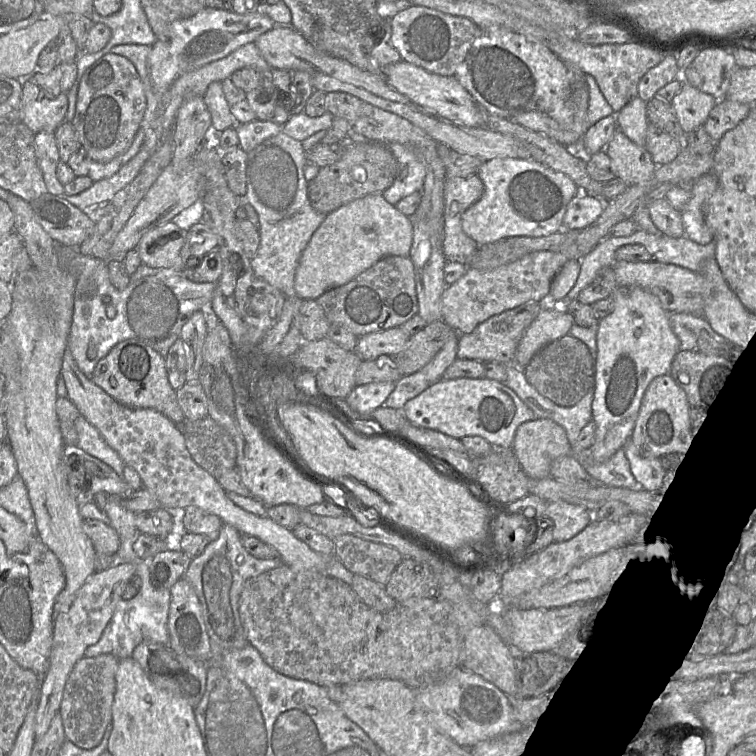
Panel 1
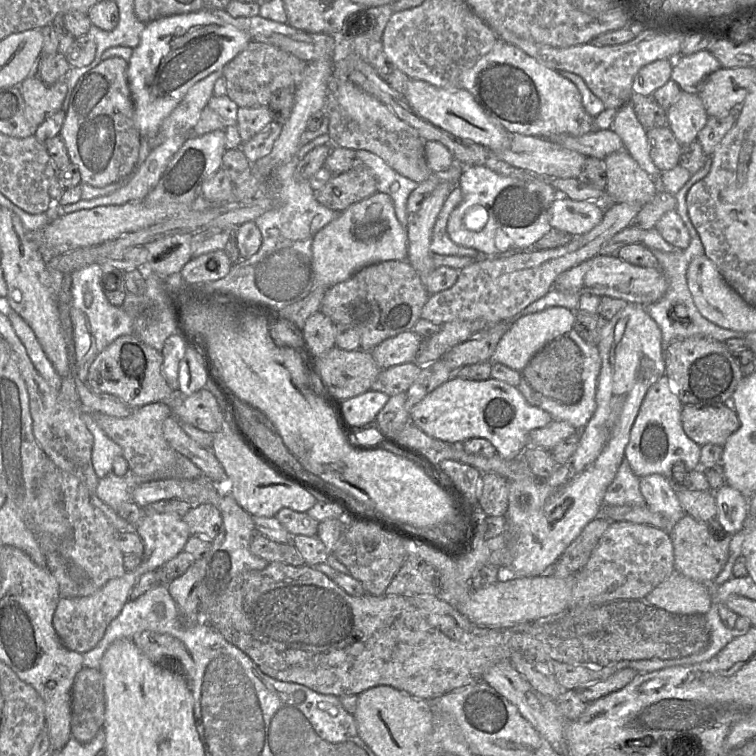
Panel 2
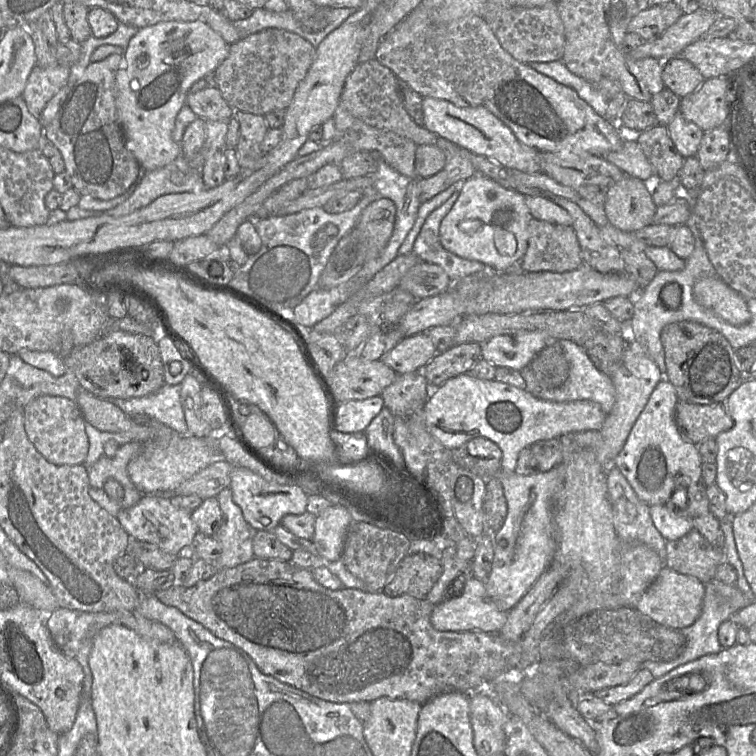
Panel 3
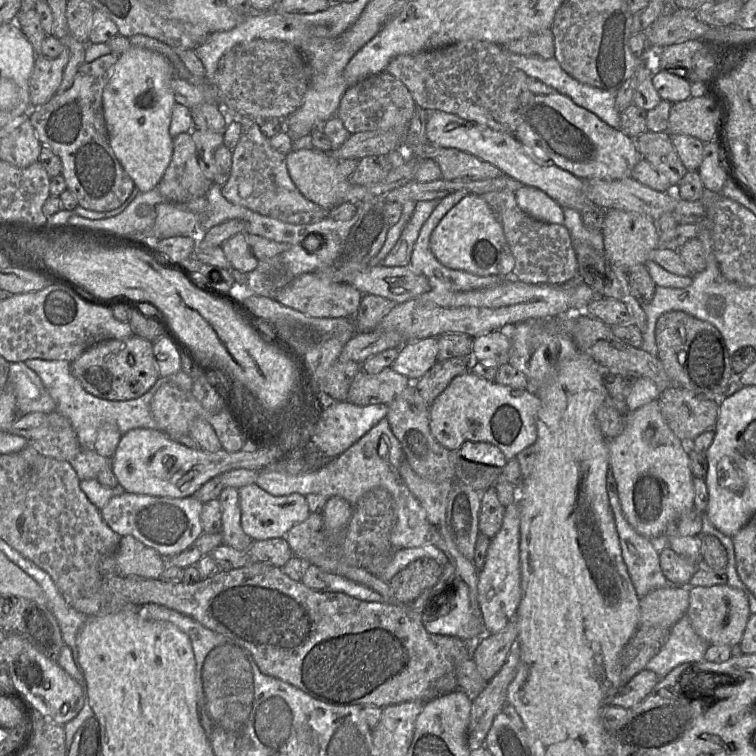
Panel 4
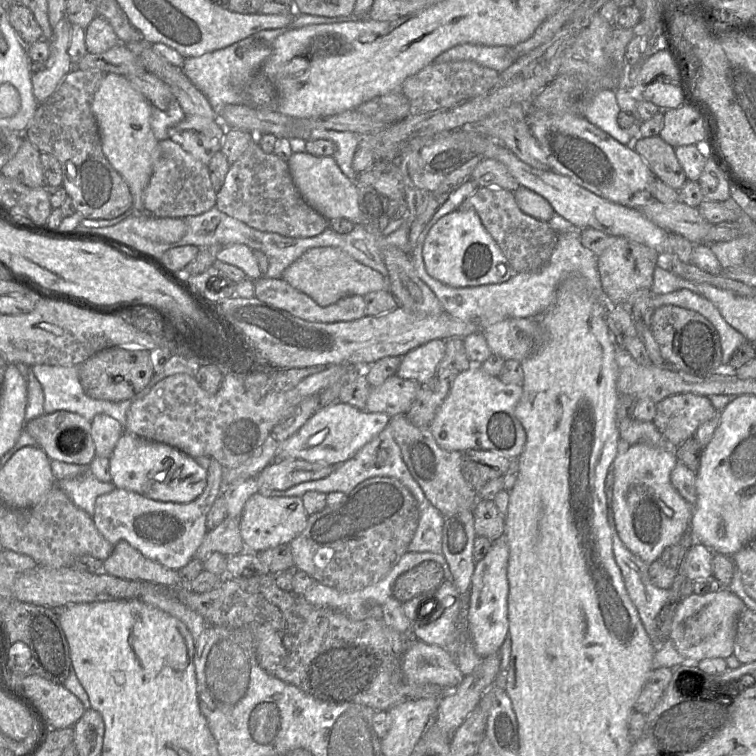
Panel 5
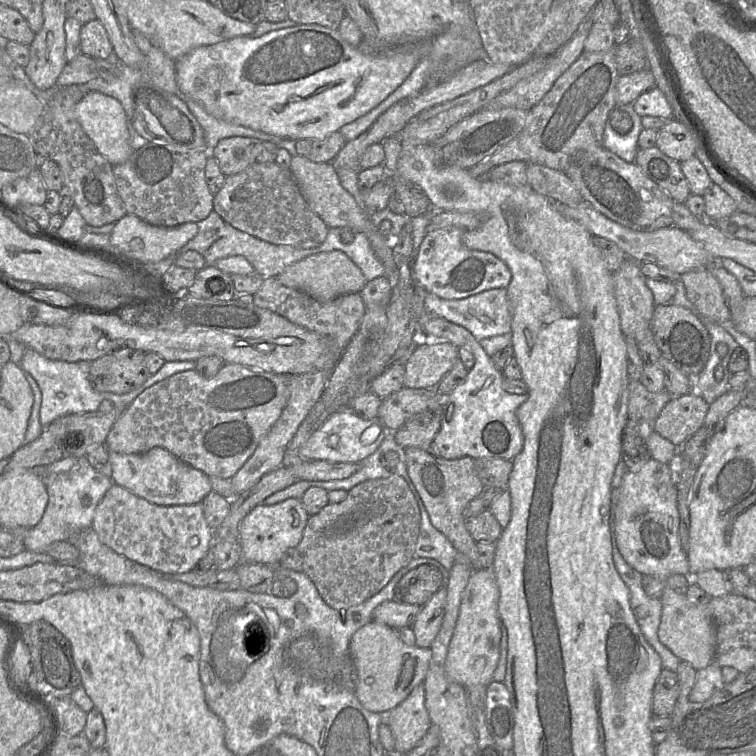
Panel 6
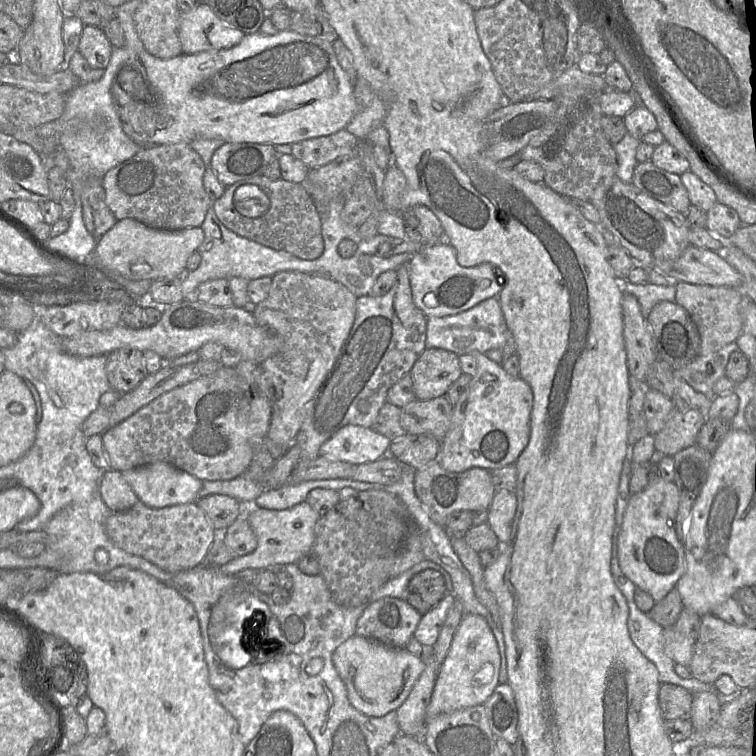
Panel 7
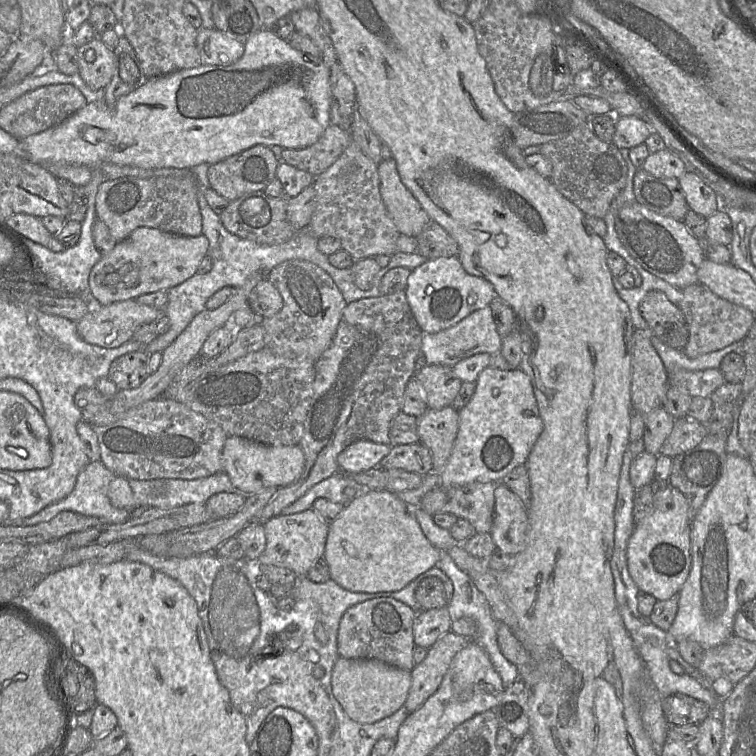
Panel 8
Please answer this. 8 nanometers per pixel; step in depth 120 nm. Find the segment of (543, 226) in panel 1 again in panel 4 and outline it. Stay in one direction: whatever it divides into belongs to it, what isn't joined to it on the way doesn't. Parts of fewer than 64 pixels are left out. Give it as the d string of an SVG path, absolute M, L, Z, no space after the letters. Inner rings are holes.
M468 193L441 219L430 237L430 249L445 267L477 276L512 276L514 257L502 225L481 195Z

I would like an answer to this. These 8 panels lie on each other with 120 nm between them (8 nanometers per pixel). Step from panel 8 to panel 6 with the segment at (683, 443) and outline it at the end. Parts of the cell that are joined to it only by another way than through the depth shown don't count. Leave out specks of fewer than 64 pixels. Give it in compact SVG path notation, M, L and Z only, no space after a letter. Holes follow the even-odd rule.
M695 393L673 397L655 419L654 430L676 447L681 447L703 427L709 406Z

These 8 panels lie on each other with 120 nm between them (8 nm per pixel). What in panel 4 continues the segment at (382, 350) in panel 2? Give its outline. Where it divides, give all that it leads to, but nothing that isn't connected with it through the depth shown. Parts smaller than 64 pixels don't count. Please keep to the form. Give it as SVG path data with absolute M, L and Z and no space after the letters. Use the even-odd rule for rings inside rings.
M437 337L405 342L391 368L412 382L421 378L437 362Z

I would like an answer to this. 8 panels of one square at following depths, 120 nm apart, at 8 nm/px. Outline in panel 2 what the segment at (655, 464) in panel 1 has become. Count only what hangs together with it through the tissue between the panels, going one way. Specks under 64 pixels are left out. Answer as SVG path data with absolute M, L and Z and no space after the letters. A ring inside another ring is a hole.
M661 474L639 477L640 491L646 505L654 512L678 522L686 513L678 500L675 486Z

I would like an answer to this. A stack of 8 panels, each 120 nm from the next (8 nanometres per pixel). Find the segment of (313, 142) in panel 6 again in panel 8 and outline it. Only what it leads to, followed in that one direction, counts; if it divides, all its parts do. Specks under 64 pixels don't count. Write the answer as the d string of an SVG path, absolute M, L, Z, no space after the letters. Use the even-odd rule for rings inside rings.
M330 124L311 146L284 149L280 161L316 177L326 171L349 146L352 141L350 130Z

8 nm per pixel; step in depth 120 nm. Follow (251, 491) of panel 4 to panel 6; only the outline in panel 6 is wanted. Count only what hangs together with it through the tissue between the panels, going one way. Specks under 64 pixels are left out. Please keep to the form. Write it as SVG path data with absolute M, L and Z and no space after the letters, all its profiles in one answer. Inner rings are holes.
M289 498L274 505L261 503L255 506L239 527L239 541L243 551L241 563L278 565L287 550L299 545L309 516L298 498Z

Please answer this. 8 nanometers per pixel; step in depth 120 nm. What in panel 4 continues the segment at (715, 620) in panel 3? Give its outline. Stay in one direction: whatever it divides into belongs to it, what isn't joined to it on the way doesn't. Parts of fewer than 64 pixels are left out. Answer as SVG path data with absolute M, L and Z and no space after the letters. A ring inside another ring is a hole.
M685 614L670 628L664 645L648 661L646 668L663 678L683 663L702 660L709 646L706 640L696 634Z

